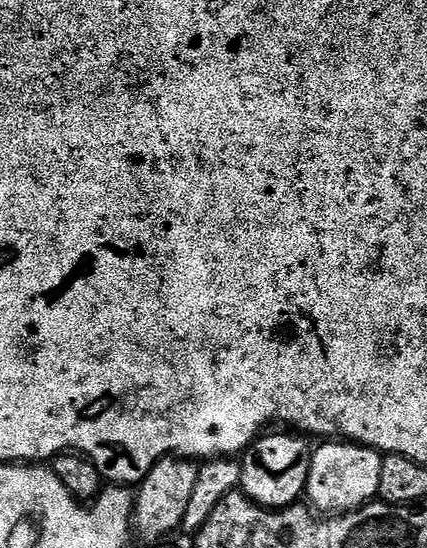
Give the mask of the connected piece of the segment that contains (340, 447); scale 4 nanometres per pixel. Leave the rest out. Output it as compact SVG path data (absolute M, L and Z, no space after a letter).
M323 441L311 452L311 468L307 478L306 498L319 513L356 511L372 502L379 494L383 455L374 447L362 447L350 441Z

